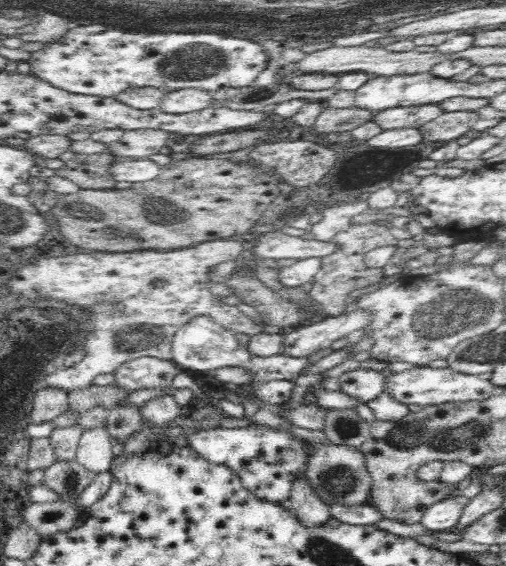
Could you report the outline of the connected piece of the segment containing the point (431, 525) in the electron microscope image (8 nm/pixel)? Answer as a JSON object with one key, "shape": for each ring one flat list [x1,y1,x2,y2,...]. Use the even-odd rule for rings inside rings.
{"shape":[[453,495,439,502,431,504,425,509,421,519,421,525,426,531,447,532,454,530,463,514,464,506,453,499]]}

